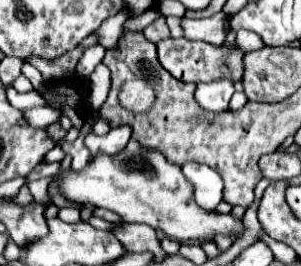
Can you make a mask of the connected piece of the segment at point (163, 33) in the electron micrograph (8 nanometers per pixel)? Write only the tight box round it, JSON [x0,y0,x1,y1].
[144,17,170,43]

